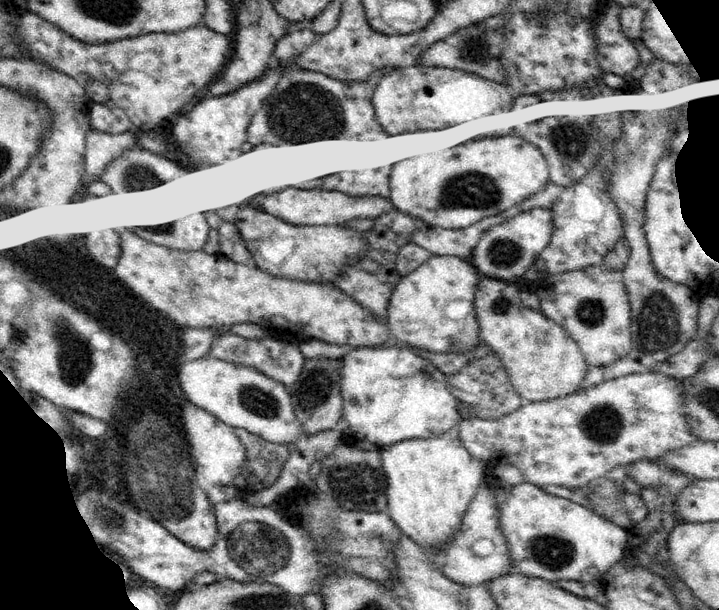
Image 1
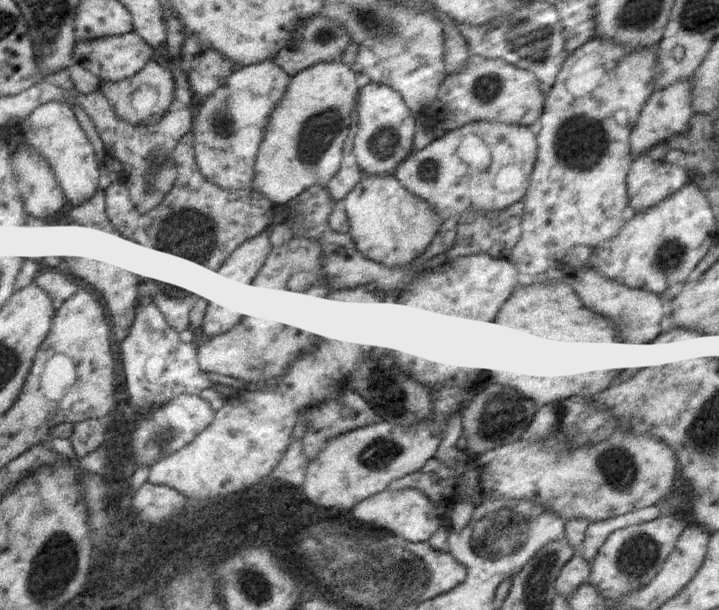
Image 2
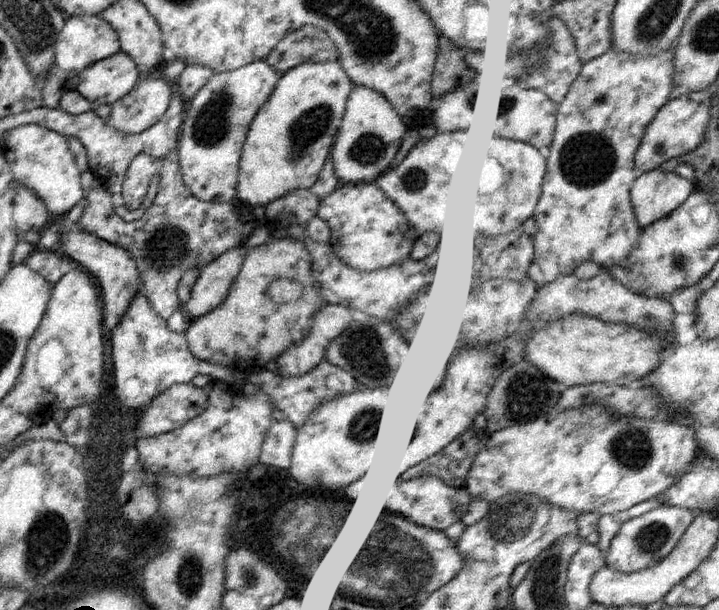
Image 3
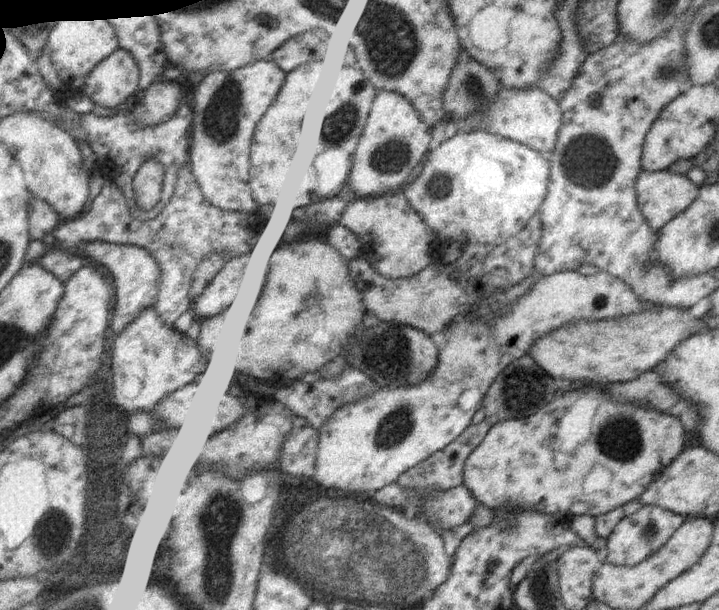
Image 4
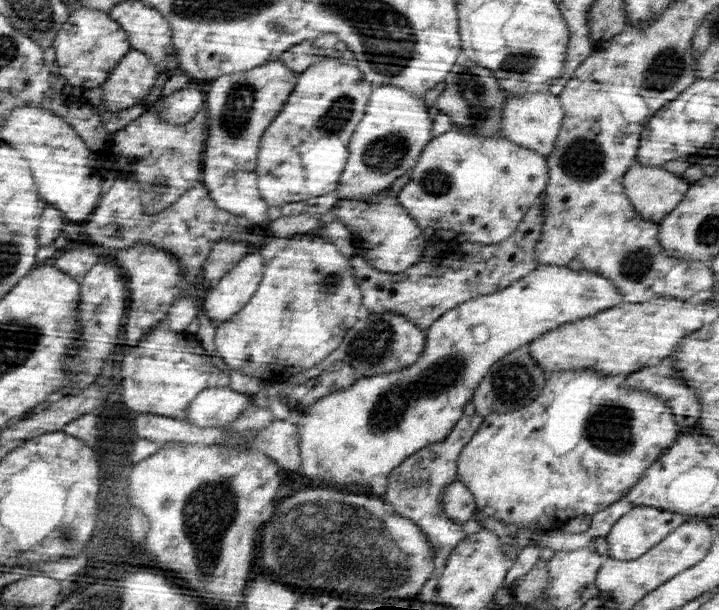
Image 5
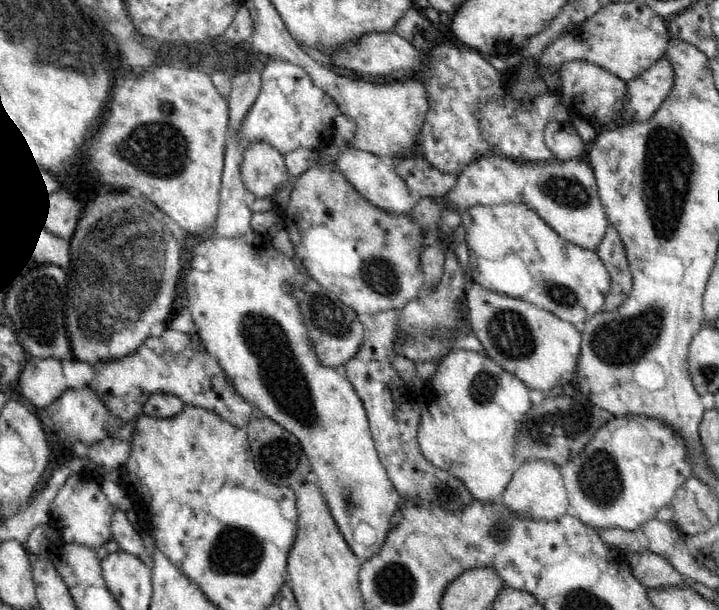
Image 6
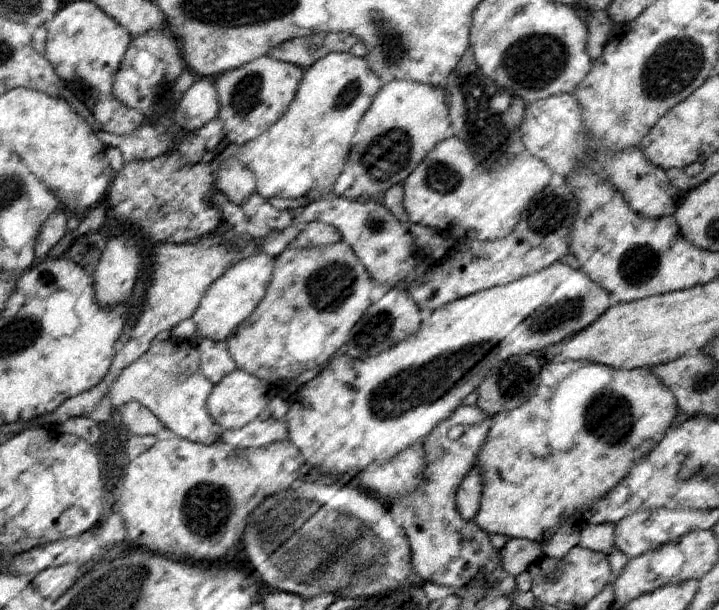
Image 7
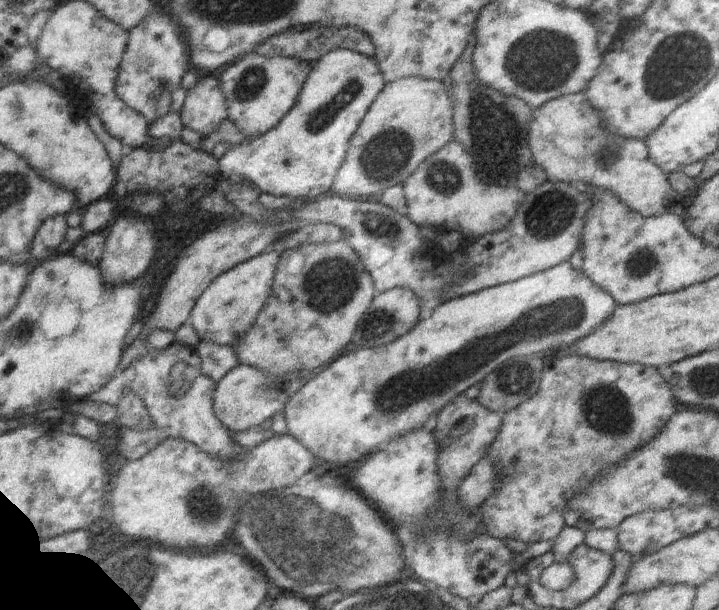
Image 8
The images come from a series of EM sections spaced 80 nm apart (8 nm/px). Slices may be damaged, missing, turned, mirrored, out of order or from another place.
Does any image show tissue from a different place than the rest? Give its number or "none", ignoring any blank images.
none

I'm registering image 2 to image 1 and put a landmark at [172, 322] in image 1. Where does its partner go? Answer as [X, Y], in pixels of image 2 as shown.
[262, 480]

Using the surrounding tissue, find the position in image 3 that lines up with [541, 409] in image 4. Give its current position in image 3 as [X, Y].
[548, 410]

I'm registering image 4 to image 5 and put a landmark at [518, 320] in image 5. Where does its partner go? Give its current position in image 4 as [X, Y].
[530, 324]

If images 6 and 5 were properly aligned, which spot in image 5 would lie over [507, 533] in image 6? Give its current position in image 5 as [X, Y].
[584, 153]

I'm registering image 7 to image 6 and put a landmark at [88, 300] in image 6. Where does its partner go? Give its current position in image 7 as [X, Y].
[360, 577]

